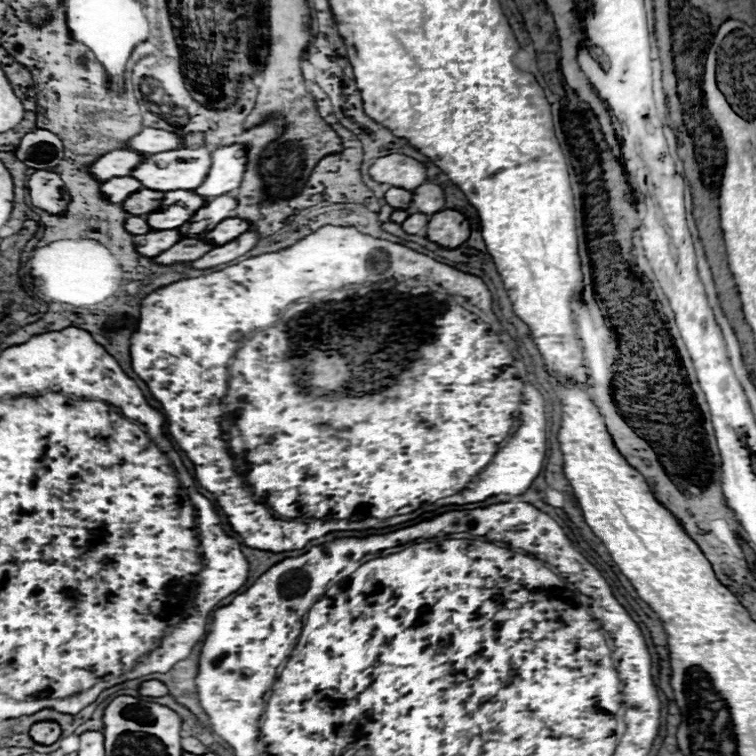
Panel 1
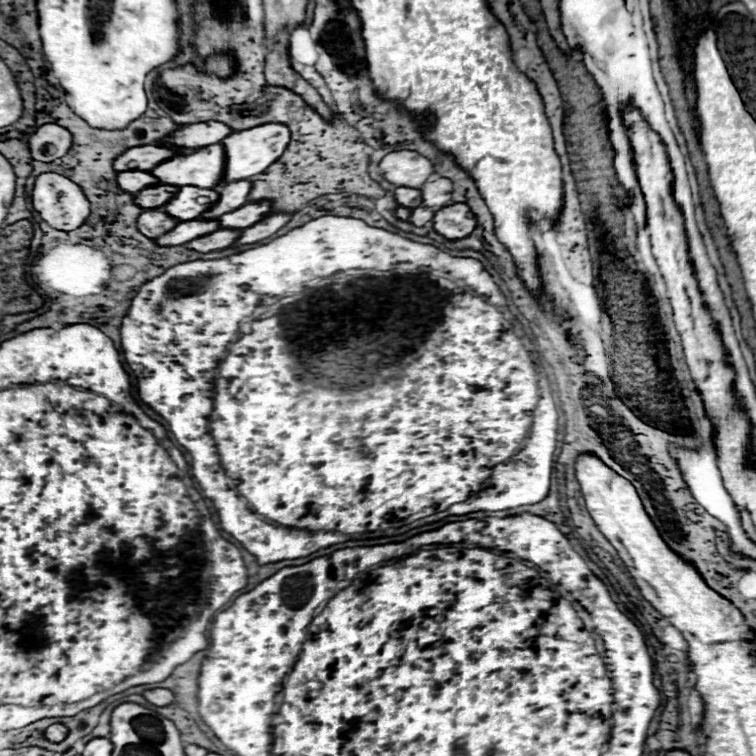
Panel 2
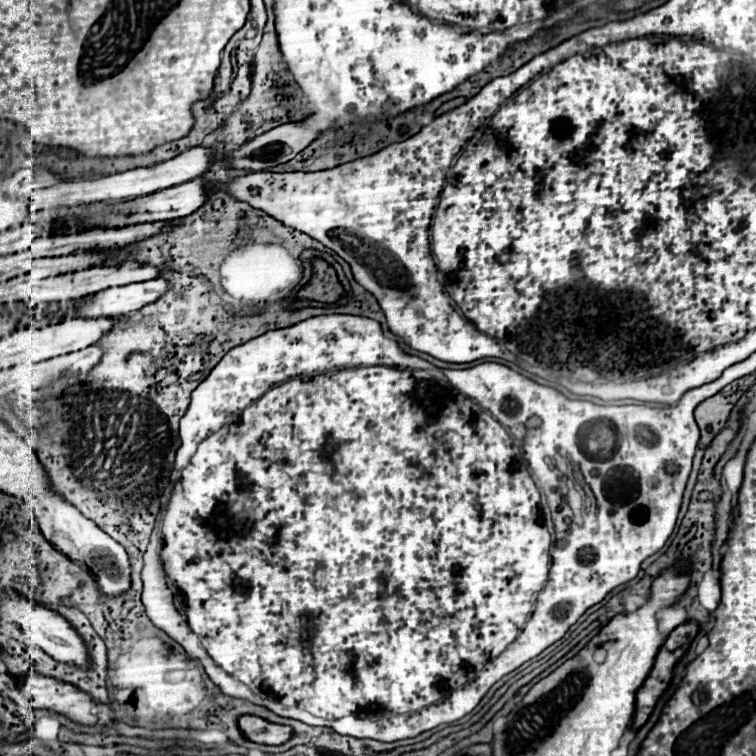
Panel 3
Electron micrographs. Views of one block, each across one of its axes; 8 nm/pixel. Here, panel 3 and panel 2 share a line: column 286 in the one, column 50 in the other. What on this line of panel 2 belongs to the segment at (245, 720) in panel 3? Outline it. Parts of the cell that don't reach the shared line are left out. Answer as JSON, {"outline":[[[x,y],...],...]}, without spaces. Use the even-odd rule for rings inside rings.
{"outline":[[[52,724],[46,730],[46,738],[50,742],[62,742],[62,740],[66,740],[66,736],[68,736],[68,728],[64,728],[64,724]]]}

